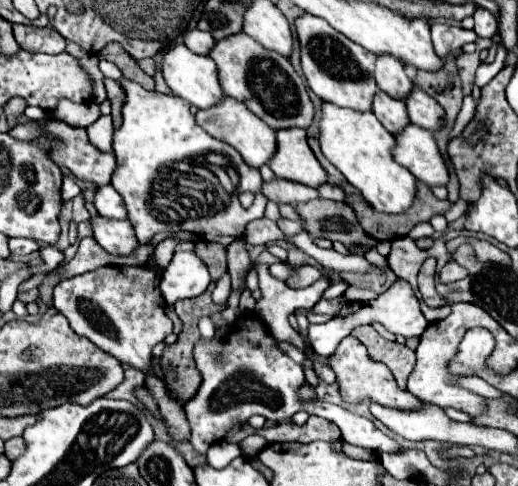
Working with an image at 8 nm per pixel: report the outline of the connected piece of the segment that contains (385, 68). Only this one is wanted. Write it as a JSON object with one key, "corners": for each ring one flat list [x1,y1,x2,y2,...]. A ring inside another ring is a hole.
{"corners":[[379,55,375,63,375,79,381,91,395,99,405,99,413,91,413,83,405,73,403,63,389,55]]}

